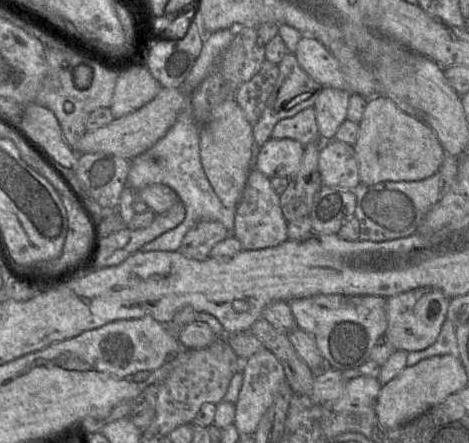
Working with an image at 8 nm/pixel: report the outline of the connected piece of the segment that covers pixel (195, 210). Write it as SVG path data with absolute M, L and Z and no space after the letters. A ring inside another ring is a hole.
M189 99L166 134L150 149L130 160L126 185L138 192L150 184L170 187L184 204L186 215L181 224L143 245L141 251L178 251L186 233L202 220L220 222L233 234L236 208L227 208L222 204L204 172L200 160L199 126L193 117Z

